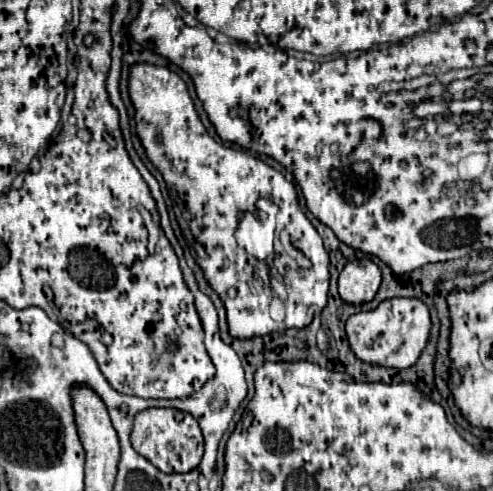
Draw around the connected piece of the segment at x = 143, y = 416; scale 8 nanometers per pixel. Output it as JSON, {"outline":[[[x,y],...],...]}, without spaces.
{"outline":[[[148,408],[144,412],[138,412],[130,440],[140,456],[167,474],[174,471],[187,473],[196,468],[204,452],[204,440],[198,422],[190,414],[172,408]]]}

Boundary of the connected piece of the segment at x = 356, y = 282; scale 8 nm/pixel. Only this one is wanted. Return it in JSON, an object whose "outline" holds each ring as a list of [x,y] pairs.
{"outline":[[[354,260],[344,266],[338,278],[340,298],[348,304],[360,306],[374,300],[380,288],[380,268],[372,260]]]}

